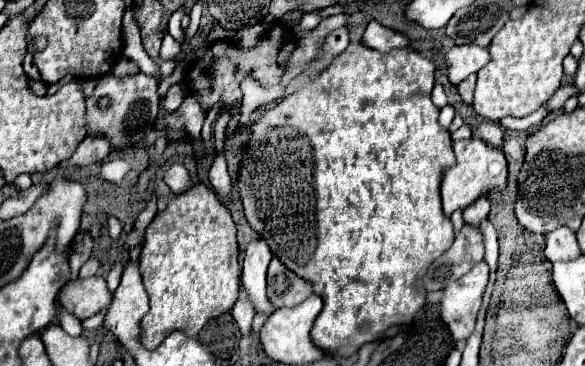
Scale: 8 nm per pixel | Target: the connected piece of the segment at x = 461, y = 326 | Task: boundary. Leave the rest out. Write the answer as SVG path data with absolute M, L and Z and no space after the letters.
M481 262L461 278L461 284L449 284L443 290L441 320L447 324L455 344L463 344L473 334L487 280L489 266Z

